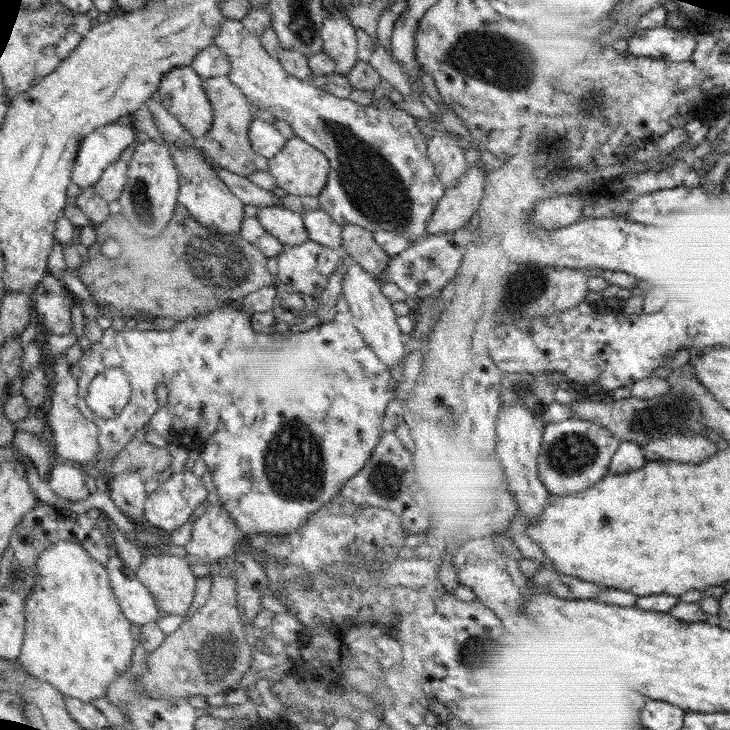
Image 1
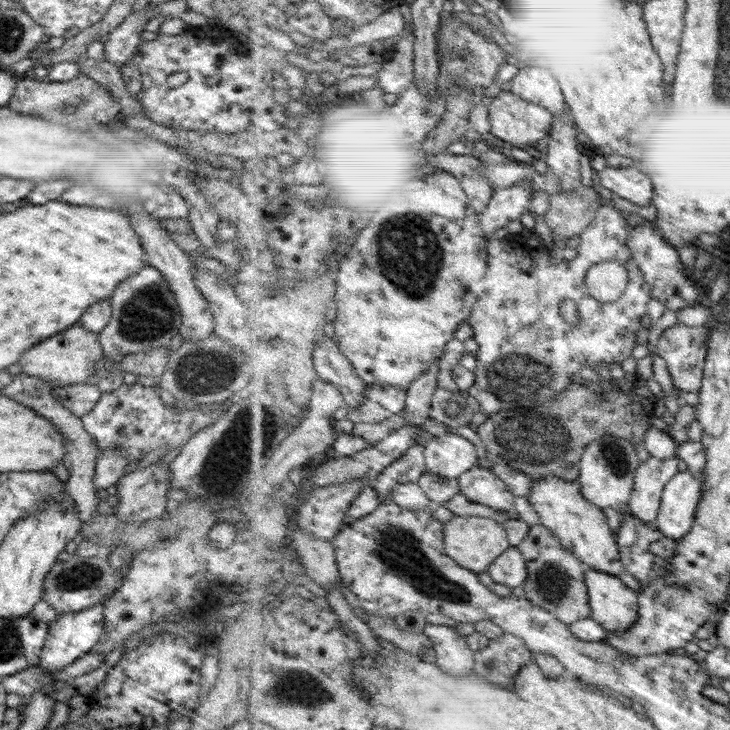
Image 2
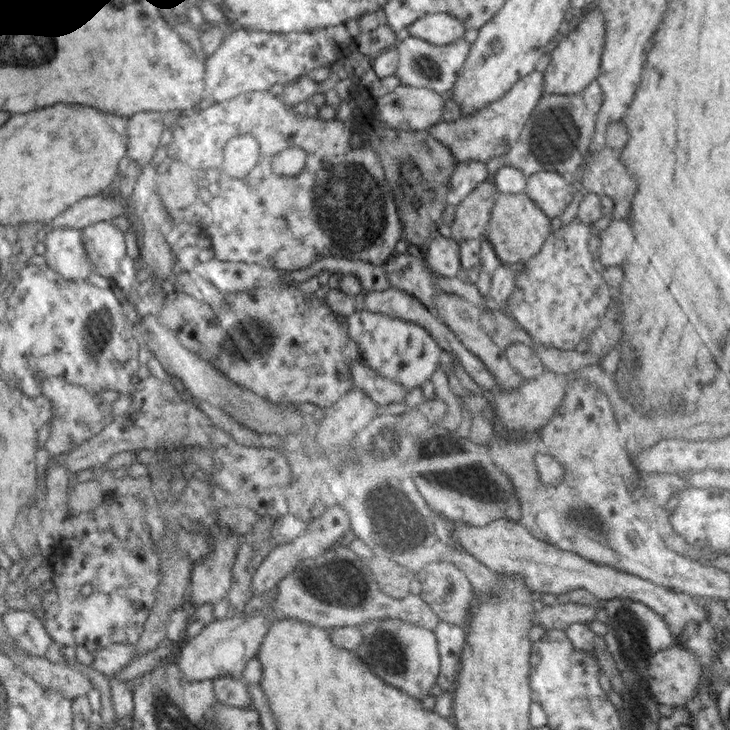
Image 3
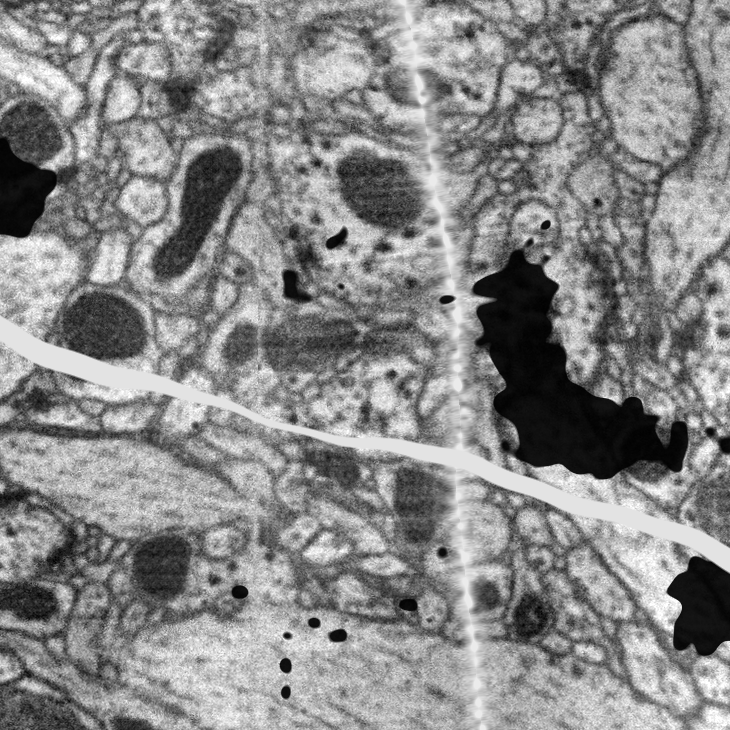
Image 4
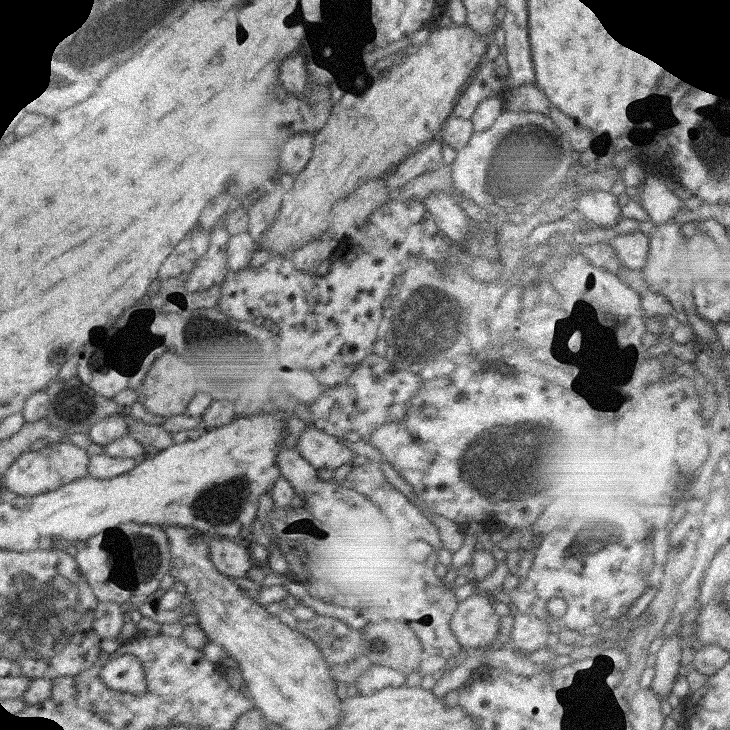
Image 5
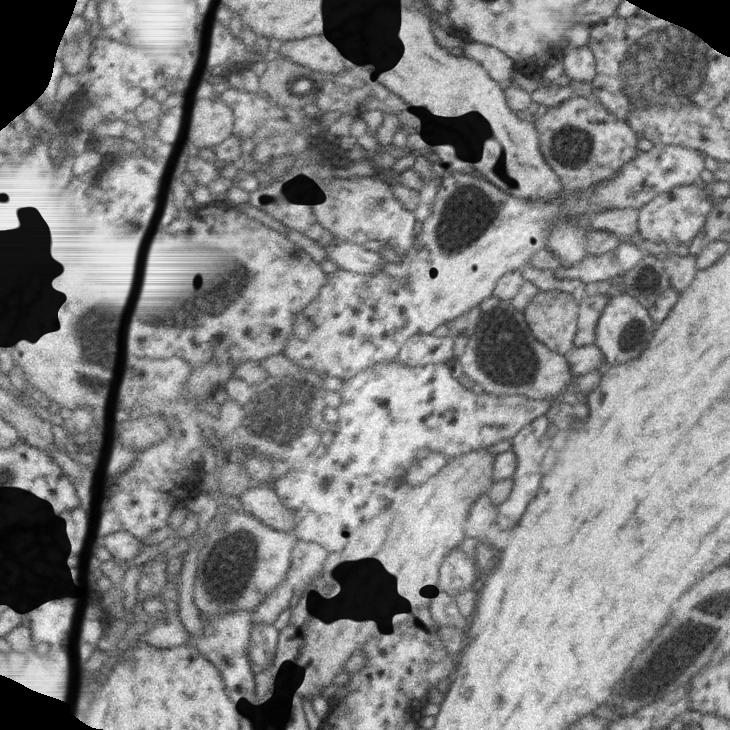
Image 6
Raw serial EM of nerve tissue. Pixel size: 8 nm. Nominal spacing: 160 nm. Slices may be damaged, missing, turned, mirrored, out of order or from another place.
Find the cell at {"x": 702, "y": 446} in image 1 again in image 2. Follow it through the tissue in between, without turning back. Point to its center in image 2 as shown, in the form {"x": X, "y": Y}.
{"x": 69, "y": 358}

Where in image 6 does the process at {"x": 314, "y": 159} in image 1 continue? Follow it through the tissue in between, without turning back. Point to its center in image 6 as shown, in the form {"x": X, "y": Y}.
{"x": 553, "y": 315}

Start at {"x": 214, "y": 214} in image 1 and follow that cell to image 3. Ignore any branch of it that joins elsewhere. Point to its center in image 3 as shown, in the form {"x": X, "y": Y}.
{"x": 487, "y": 132}

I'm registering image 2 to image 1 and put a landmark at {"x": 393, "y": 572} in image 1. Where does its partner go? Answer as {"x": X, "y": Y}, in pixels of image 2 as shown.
{"x": 294, "y": 169}

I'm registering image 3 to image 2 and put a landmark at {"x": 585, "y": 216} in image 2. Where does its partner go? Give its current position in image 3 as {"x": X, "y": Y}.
{"x": 181, "y": 173}

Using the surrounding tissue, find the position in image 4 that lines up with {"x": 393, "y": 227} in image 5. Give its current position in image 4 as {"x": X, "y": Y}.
{"x": 231, "y": 419}

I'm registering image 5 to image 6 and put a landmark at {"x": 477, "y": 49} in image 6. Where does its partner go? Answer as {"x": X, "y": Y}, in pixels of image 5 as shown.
{"x": 204, "y": 661}

